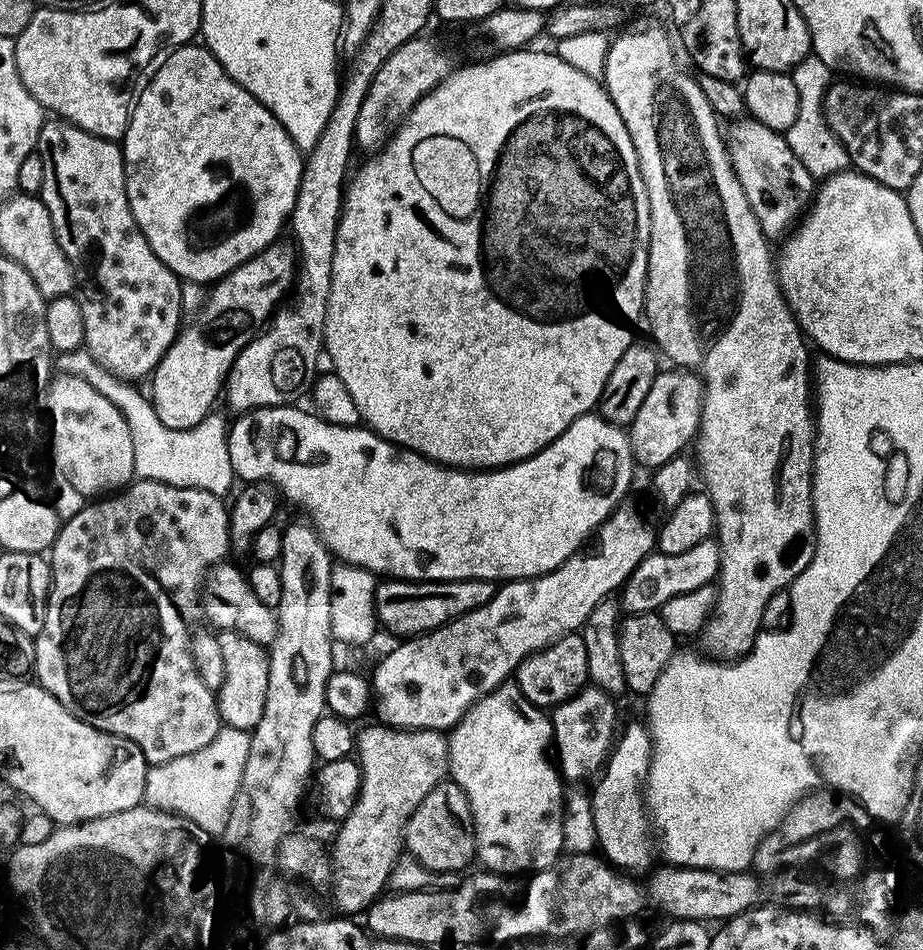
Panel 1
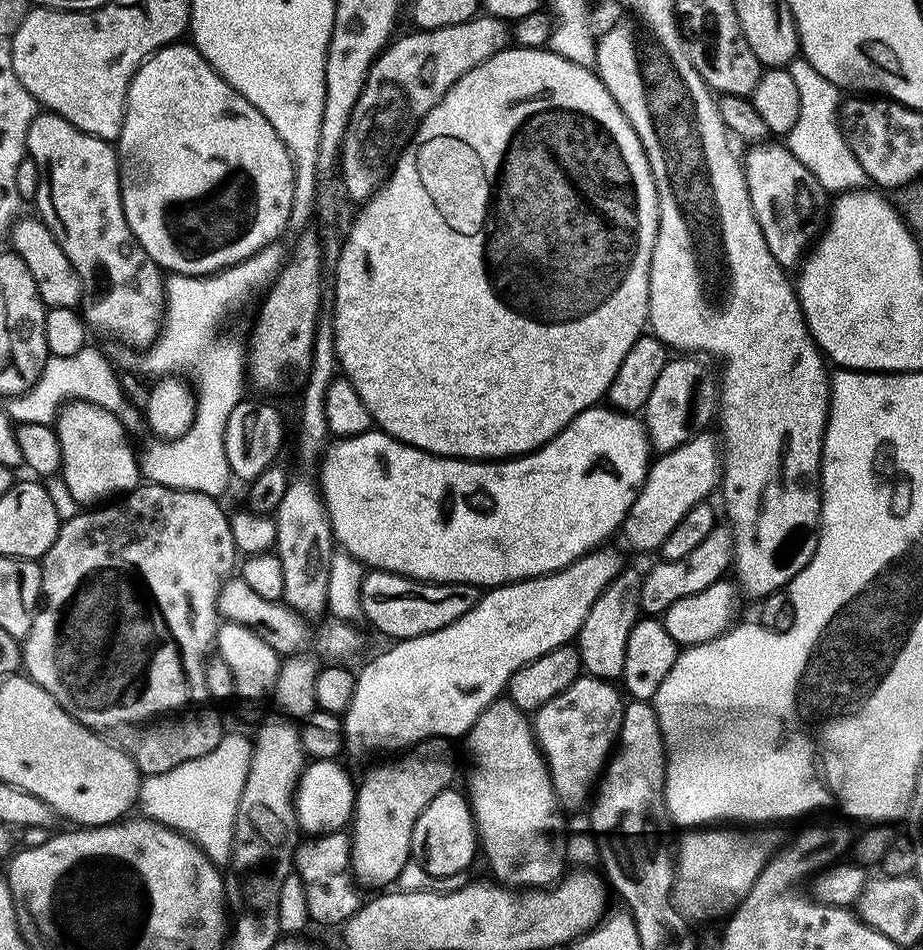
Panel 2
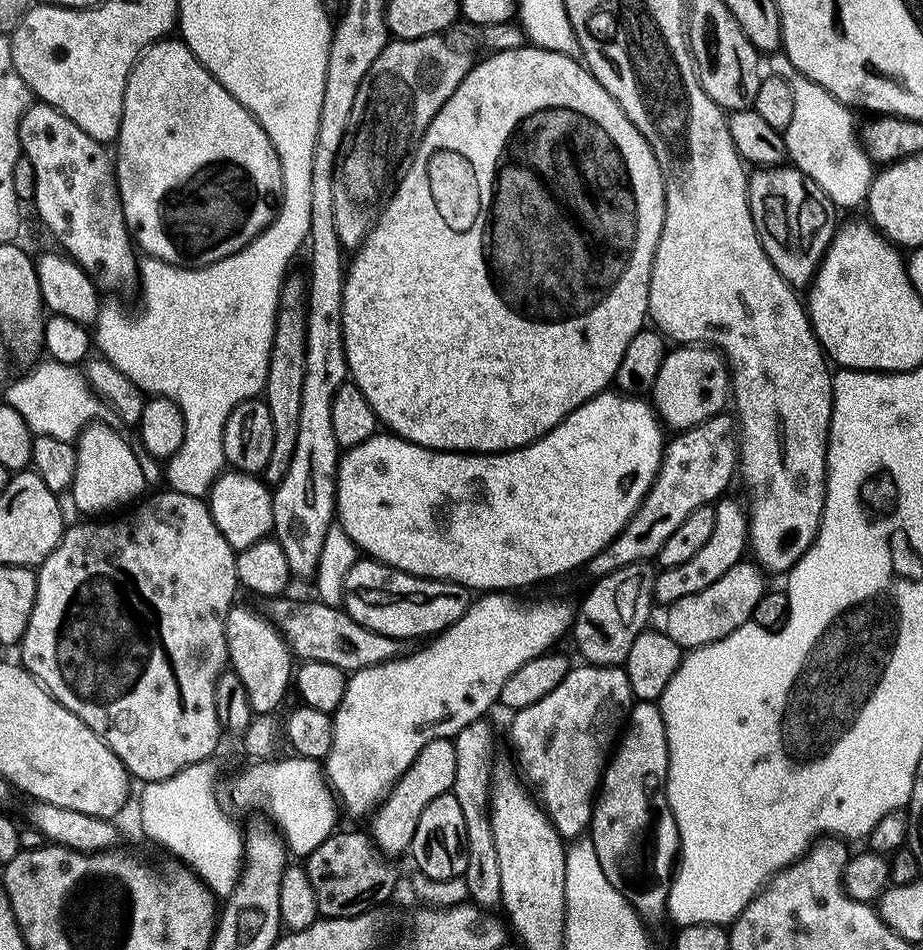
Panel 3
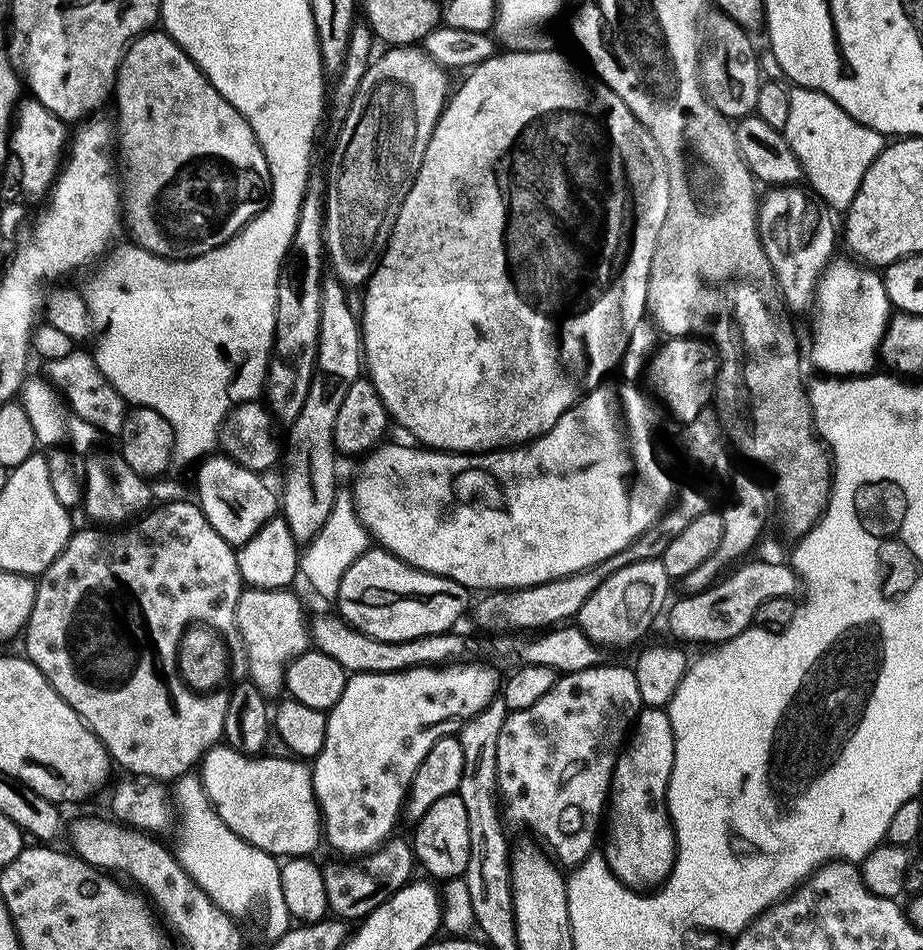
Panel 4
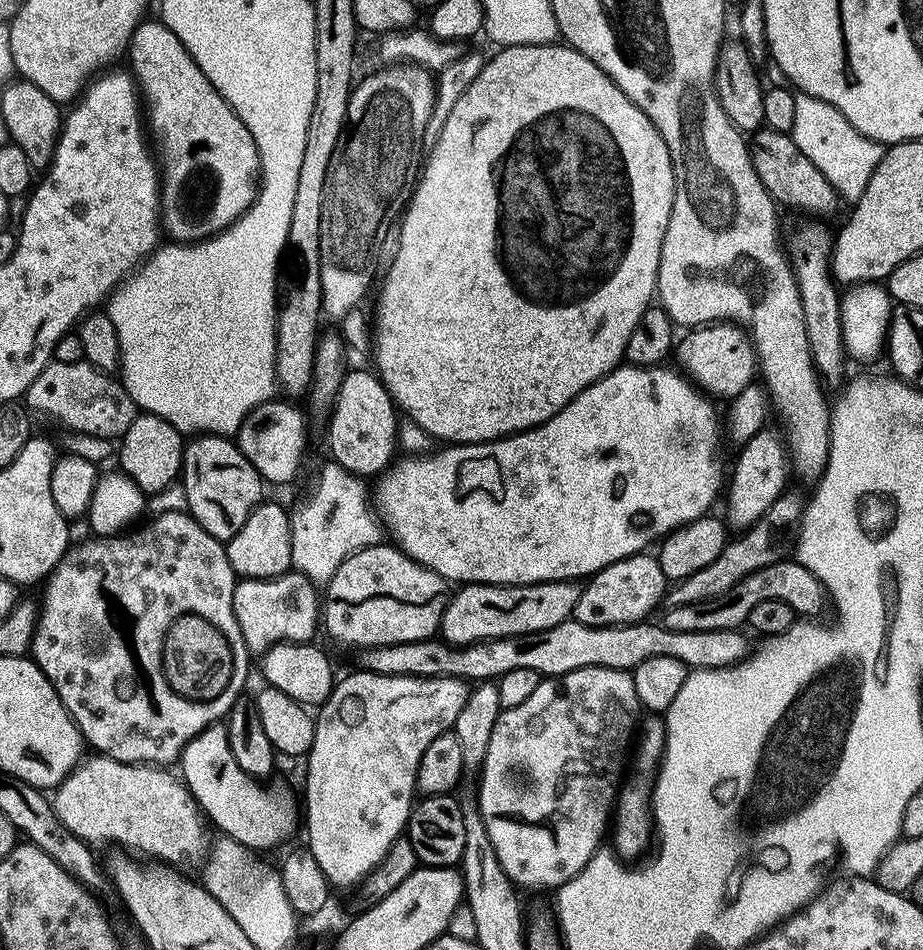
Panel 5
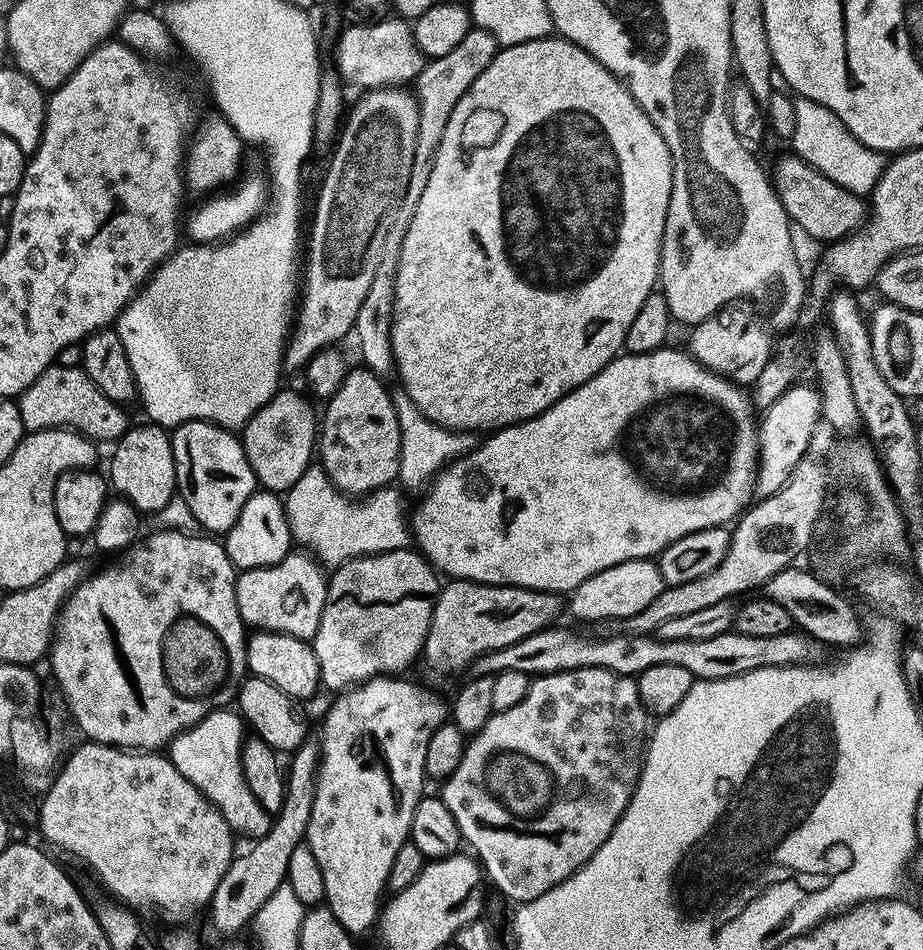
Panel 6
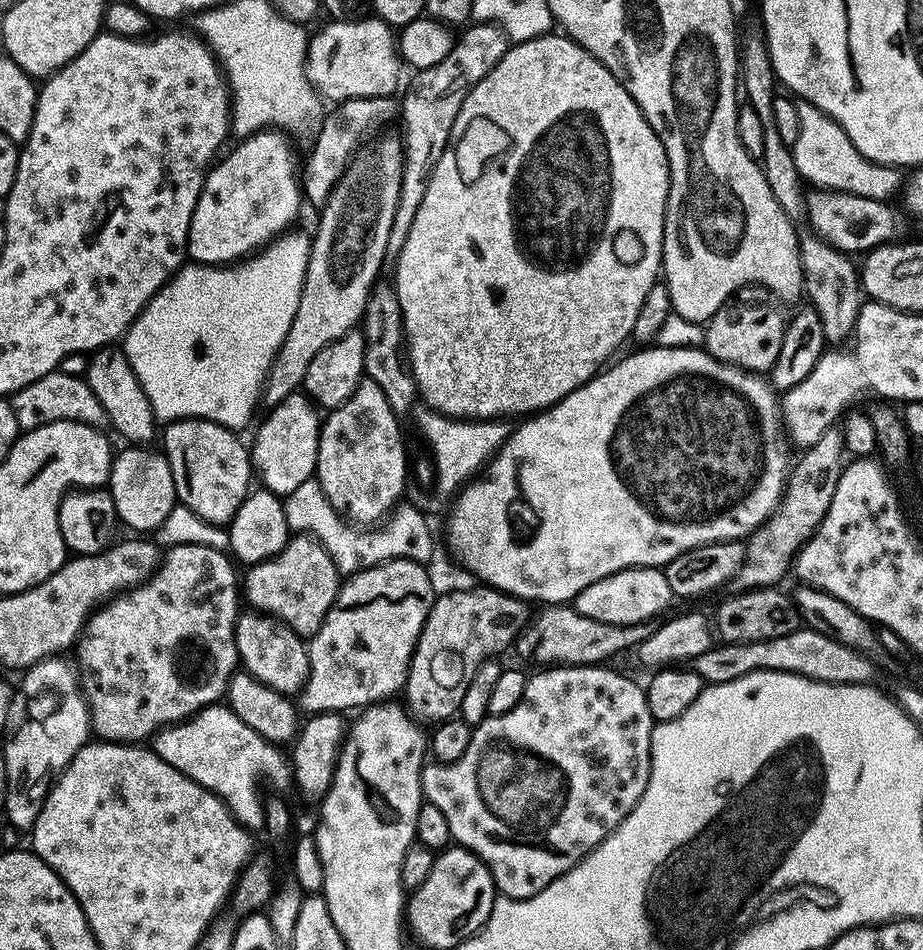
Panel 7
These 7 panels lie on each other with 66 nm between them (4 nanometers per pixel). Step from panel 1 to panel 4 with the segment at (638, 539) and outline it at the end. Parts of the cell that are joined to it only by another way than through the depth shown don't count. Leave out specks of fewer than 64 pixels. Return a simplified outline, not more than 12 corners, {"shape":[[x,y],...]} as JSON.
{"shape":[[484,662],[349,675],[310,764],[341,857],[393,835],[422,758],[497,695]]}

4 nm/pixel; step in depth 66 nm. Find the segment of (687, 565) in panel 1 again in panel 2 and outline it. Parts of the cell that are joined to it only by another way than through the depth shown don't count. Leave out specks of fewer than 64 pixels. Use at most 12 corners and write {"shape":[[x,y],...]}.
{"shape":[[717,523],[686,558],[640,581],[640,610],[660,618],[732,568],[732,530]]}

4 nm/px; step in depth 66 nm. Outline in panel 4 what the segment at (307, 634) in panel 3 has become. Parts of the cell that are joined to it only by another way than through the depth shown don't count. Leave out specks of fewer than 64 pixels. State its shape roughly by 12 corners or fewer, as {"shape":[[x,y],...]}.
{"shape":[[339,615],[310,620],[315,651],[355,674],[463,661],[459,631],[382,642]]}

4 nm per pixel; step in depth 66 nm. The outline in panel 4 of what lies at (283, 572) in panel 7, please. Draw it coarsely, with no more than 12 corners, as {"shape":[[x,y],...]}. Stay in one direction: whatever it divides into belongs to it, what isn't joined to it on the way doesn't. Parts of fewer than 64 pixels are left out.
{"shape":[[245,587],[236,603],[246,676],[279,697],[310,648],[295,591]]}

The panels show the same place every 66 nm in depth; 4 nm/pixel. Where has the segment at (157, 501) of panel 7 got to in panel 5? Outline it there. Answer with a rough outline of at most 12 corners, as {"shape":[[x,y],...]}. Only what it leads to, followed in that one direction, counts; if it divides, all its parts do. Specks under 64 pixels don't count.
{"shape":[[137,414],[118,444],[119,471],[145,494],[181,475],[185,437]]}

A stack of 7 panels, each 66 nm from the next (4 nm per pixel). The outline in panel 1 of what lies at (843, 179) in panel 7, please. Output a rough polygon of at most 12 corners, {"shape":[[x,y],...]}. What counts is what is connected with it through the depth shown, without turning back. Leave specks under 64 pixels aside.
{"shape":[[809,54],[790,75],[798,119],[786,133],[814,178],[849,171],[824,117],[833,69]]}

